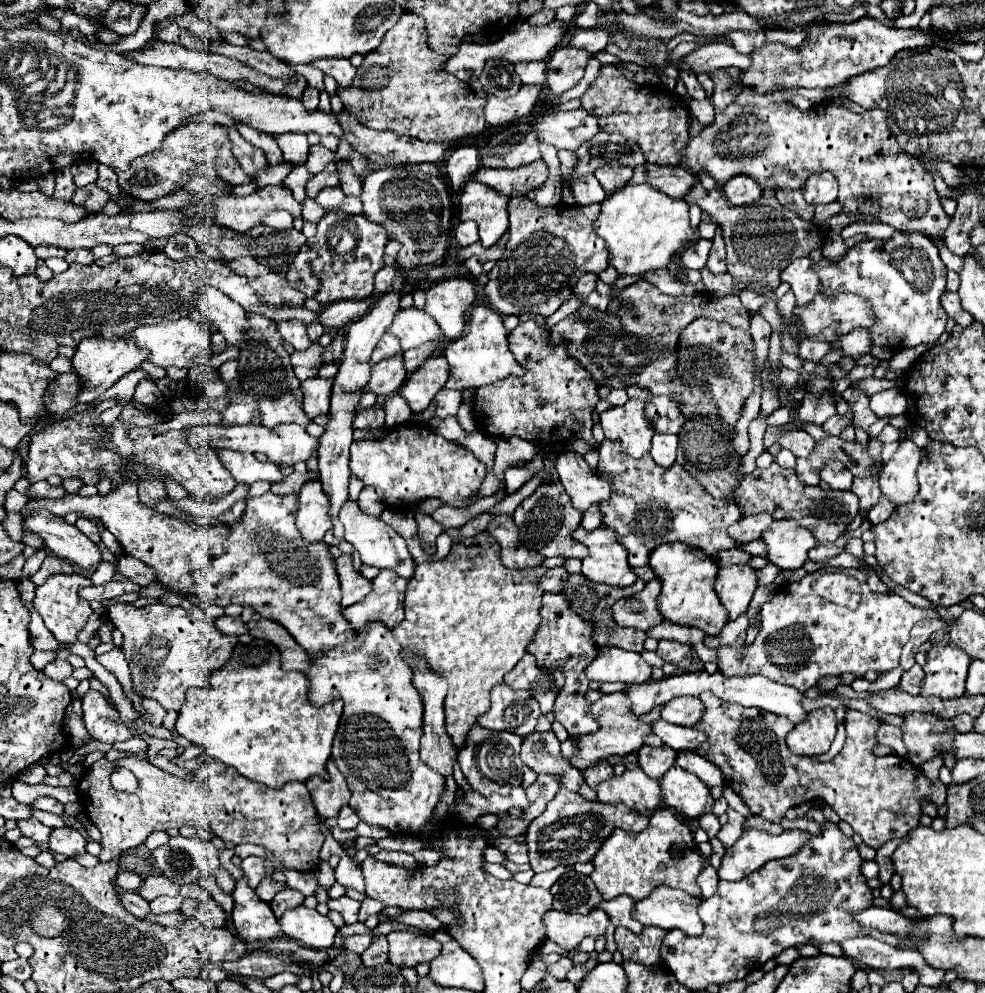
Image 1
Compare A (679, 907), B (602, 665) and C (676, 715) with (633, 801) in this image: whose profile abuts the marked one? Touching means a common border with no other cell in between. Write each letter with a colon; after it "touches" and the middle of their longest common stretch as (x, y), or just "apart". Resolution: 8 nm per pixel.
A: apart
B: apart
C: apart

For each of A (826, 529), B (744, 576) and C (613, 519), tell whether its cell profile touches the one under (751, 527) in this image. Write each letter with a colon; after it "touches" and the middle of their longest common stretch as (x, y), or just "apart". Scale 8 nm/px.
A: touches (760, 513)
B: apart
C: touches (733, 537)

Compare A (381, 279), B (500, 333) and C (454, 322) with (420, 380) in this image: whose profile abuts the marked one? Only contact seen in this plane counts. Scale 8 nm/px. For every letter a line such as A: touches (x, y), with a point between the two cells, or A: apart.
A: apart
B: touches (448, 368)
C: apart

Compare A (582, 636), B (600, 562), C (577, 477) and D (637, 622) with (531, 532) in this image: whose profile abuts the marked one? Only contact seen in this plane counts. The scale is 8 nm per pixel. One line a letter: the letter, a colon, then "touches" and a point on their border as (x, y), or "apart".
A: apart
B: touches (580, 542)
C: touches (569, 497)
D: apart

